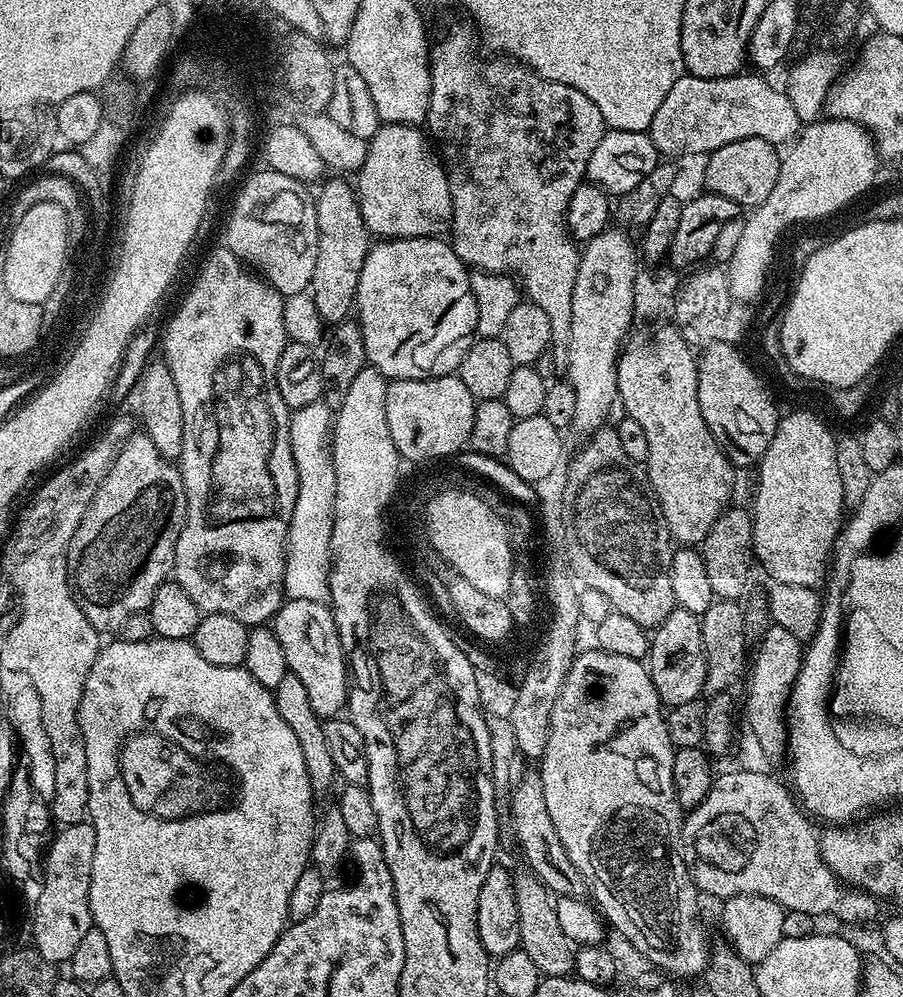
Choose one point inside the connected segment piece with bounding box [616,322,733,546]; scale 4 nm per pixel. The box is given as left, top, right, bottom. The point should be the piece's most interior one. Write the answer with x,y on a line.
656,376

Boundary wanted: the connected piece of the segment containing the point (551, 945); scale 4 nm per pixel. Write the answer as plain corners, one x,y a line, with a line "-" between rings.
530,870
516,872
512,878
514,898
518,902
516,929
520,935
520,949
538,966
541,977
567,976
574,968
574,945
566,938
558,922
553,893

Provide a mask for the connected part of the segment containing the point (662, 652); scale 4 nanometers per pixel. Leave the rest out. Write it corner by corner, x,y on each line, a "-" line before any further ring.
673,608
671,614
651,633
646,667
652,675
654,690
661,705
677,708
686,702
701,699
704,692
706,658
702,646
700,617
685,608

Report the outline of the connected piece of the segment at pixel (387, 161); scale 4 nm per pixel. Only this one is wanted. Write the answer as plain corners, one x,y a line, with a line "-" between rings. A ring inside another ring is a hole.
383,123
368,142
367,156
356,179
359,209
373,237
430,237
449,231
453,202
448,175
429,137
417,125

